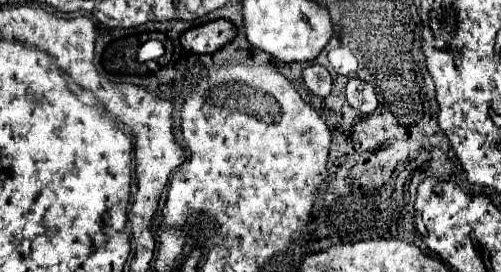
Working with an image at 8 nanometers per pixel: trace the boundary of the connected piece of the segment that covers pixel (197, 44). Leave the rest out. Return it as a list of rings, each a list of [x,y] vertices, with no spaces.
[[[215,19],[205,25],[193,27],[181,35],[181,45],[191,53],[213,53],[227,43],[231,43],[237,35],[237,29],[227,19]]]

